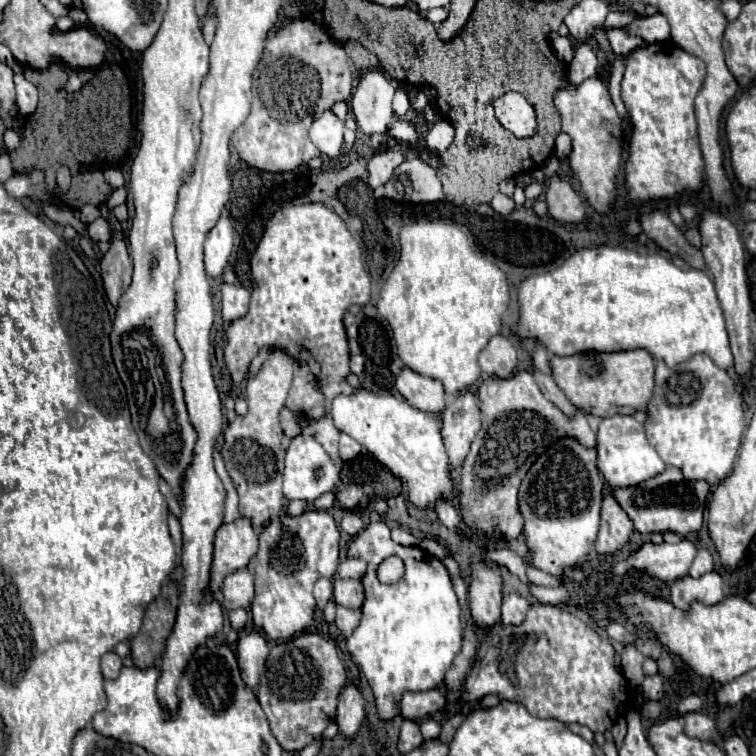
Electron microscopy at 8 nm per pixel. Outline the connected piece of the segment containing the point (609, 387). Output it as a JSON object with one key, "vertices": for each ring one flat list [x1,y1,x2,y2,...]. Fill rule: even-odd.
{"vertices":[[627,350,627,352,583,352,573,356,553,356,551,376,563,394,579,410,593,416,613,416,615,412,633,414,647,408,647,400,653,392,655,362,647,350]]}

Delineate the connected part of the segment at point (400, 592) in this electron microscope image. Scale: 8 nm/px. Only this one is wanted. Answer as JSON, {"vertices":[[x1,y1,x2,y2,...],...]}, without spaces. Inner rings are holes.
{"vertices":[[381,520,371,522,355,536,349,544,347,556,361,558,369,566,361,578,365,590,361,624,351,638,347,638,347,650,361,666,375,692,379,716,393,718,399,712,397,700,405,690,425,692,443,686,443,676,463,646,465,622,461,606,443,562,419,546,393,542,389,526],[391,554,405,560,405,576,397,584,385,586,377,580,375,570]]}

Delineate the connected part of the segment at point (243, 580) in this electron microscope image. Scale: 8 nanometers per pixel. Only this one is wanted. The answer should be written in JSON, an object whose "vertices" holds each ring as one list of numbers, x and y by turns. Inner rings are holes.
{"vertices":[[243,568,225,578,225,584,221,588,223,592,223,606,227,610,247,608,253,600,253,576]]}

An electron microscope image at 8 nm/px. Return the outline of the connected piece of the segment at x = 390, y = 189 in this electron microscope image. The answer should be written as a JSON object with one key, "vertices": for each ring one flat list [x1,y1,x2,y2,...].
{"vertices":[[407,158,399,164,385,184,387,198,397,202,437,202,443,200,441,180,437,172,421,158]]}

